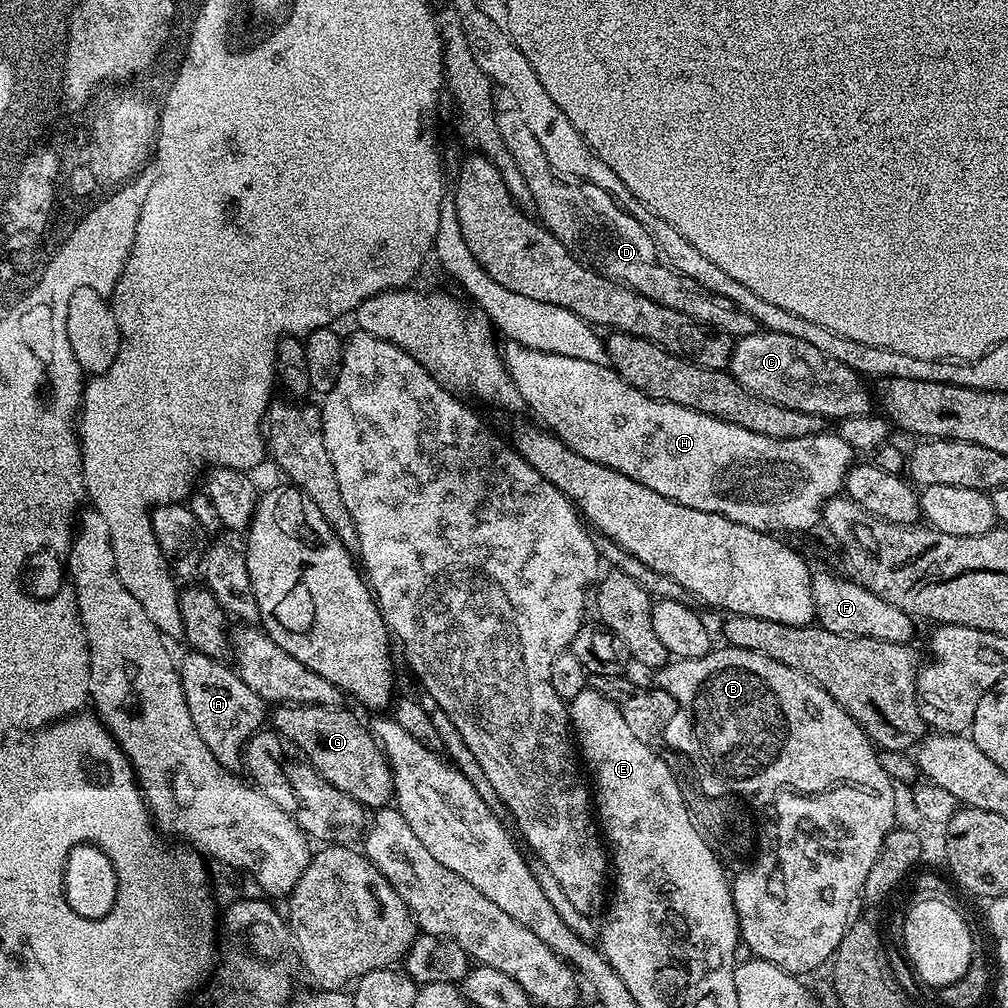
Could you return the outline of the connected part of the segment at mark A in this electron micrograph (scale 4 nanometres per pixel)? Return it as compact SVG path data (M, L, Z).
M189 651L187 655L188 657L184 661L182 659L179 661L178 671L182 690L186 694L186 706L190 706L190 718L194 718L194 727L198 729L202 742L206 742L206 746L210 746L210 754L214 754L214 758L218 758L218 762L223 768L239 769L245 744L255 732L261 731L265 727L266 701L258 694L254 694L254 690L250 690L250 686L246 686L246 682L240 677L240 673L236 671L235 667L229 666L225 661L210 658L204 652Z

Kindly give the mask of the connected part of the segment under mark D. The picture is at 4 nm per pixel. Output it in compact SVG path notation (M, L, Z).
M512 124L502 129L500 140L525 178L532 195L531 203L540 211L538 216L544 227L549 228L554 238L558 238L558 242L562 242L562 246L566 246L566 250L581 264L615 284L625 284L646 298L662 306L670 306L670 310L678 310L699 323L709 324L730 337L749 336L758 331L755 318L743 312L737 304L707 292L696 285L695 280L689 280L687 275L680 273L679 276L674 269L667 268L672 266L662 259L649 229L636 217L627 214L619 216L606 198L590 190L590 184L566 186L546 158L538 158L528 152L528 144L520 140L520 132L516 132Z

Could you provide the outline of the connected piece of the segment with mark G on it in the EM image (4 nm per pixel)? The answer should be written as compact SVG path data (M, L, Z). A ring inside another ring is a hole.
M286 704L275 709L276 713L271 713L270 724L275 731L279 732L281 737L285 741L293 740L302 751L305 752L307 761L320 773L321 776L324 776L331 782L334 786L338 786L338 790L342 790L346 794L350 794L353 798L359 801L360 804L363 804L367 809L370 810L379 810L389 803L394 796L394 783L392 780L392 767L388 762L388 757L385 755L384 749L381 747L380 741L376 739L372 734L372 729L367 723L363 724L358 717L355 716L352 712L347 712L347 707L341 706L338 708L323 708L317 704Z

